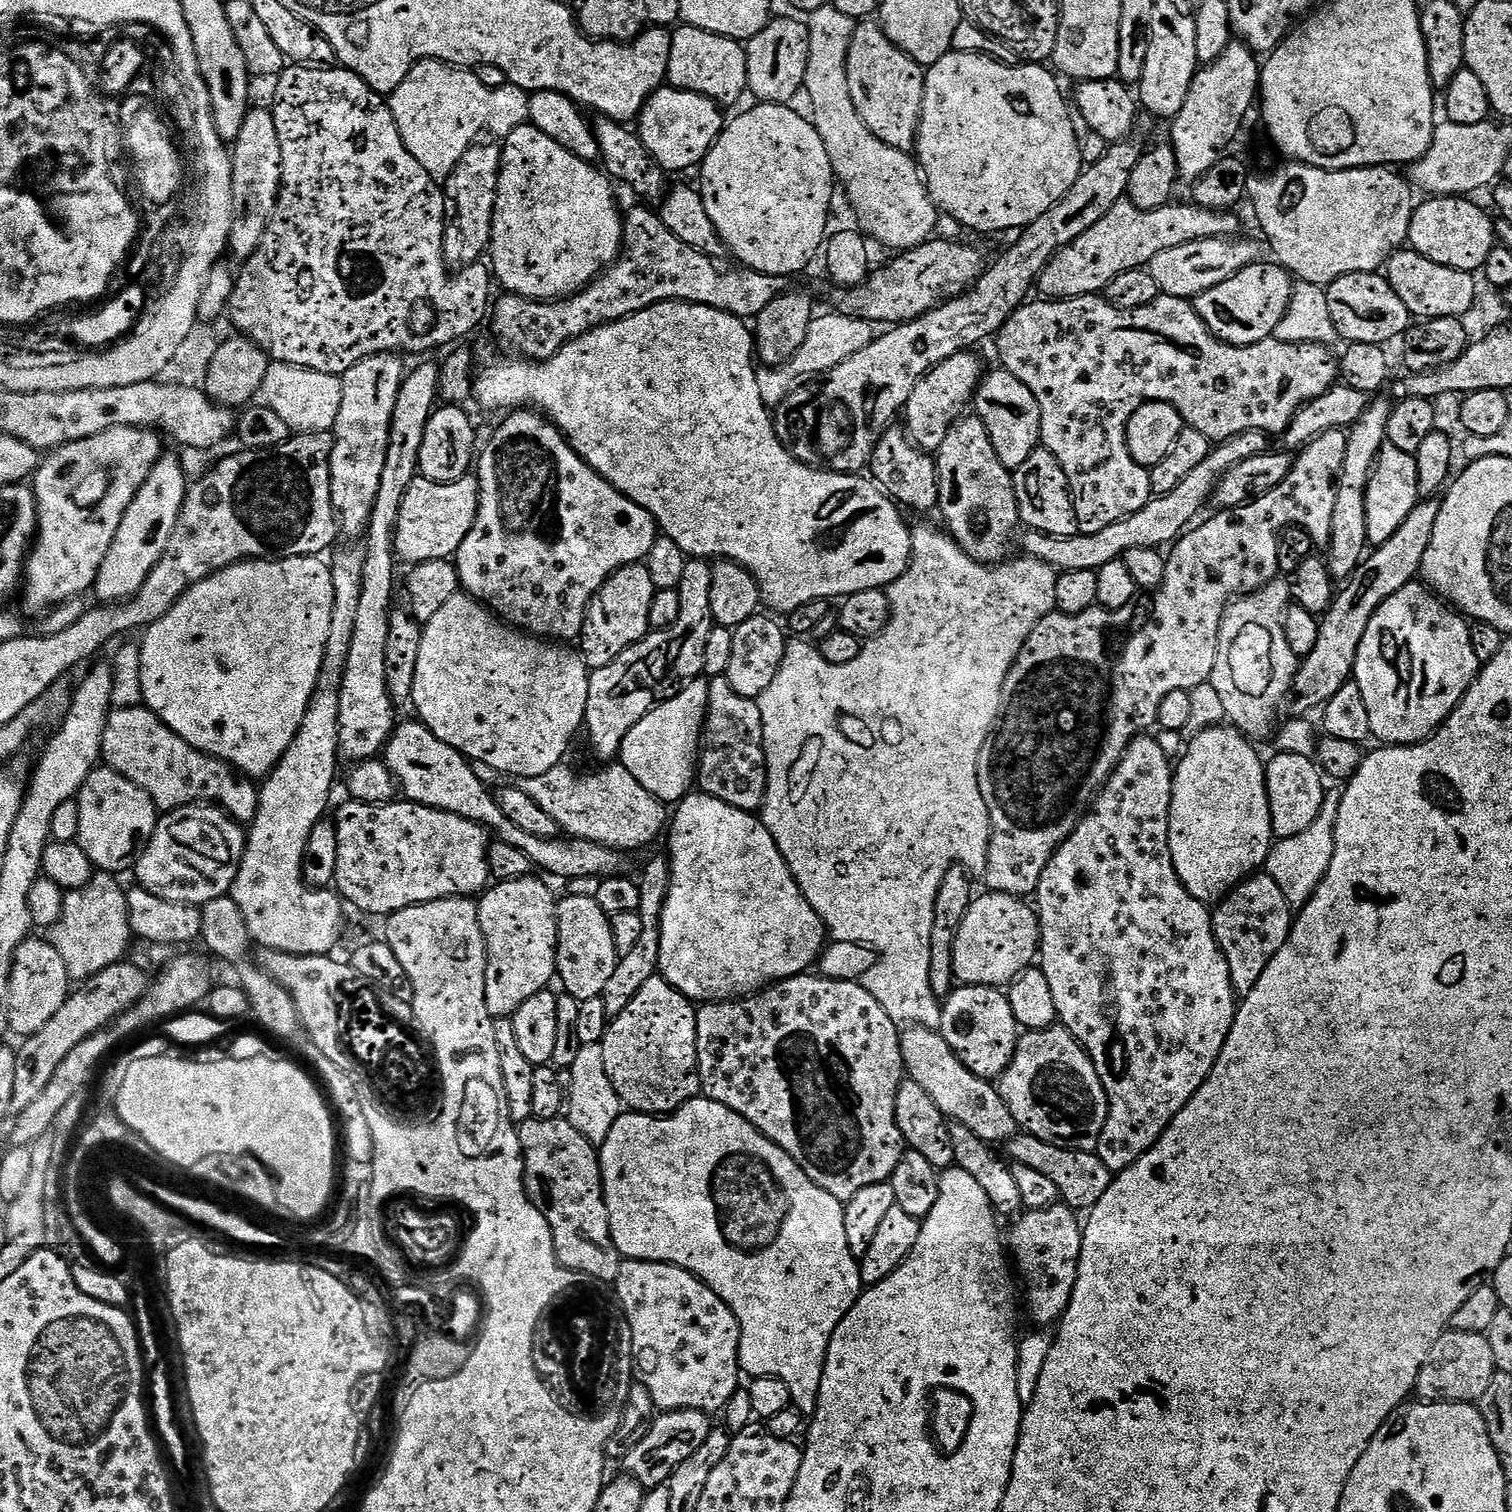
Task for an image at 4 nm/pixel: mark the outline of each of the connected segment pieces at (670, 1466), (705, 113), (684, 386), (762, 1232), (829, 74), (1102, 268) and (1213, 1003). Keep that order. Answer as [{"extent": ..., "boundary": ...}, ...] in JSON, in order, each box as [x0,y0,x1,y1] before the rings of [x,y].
[{"extent":[622,1410,714,1490],"boundary":[[[696,1410],[660,1412],[637,1439],[634,1450],[626,1454],[622,1462],[623,1471],[635,1478],[645,1490],[667,1484],[674,1470],[678,1470],[678,1466],[682,1466],[682,1462],[686,1462],[686,1458],[690,1458],[706,1438],[710,1438],[714,1427],[712,1420],[709,1413]]]},{"extent":[638,86,726,173],"boundary":[[[661,86],[646,102],[646,106],[640,111],[638,117],[638,135],[646,150],[654,160],[664,167],[665,173],[684,172],[687,168],[695,169],[704,163],[706,154],[716,144],[726,123],[726,116],[723,116],[721,105],[717,104],[709,96],[703,96],[697,92],[684,92],[680,88]]]},{"extent":[474,300,912,614],"boundary":[[[668,300],[665,304],[655,304],[646,310],[642,310],[633,316],[622,318],[618,322],[610,322],[603,324],[600,328],[590,330],[586,334],[579,336],[577,340],[572,340],[566,346],[562,346],[562,350],[558,350],[558,354],[554,354],[548,360],[543,362],[529,362],[527,359],[520,360],[492,360],[484,369],[477,371],[474,376],[474,400],[477,400],[482,407],[488,412],[500,412],[503,408],[507,410],[539,410],[551,423],[555,424],[561,432],[564,433],[572,449],[576,451],[576,455],[584,460],[591,468],[603,478],[610,486],[614,486],[626,498],[630,498],[638,506],[645,508],[650,515],[655,518],[659,531],[663,535],[668,536],[674,542],[678,542],[678,546],[682,546],[682,550],[690,558],[723,558],[725,560],[735,560],[736,563],[748,571],[755,578],[760,591],[760,599],[765,609],[771,610],[773,613],[781,612],[787,614],[798,610],[798,606],[806,606],[806,602],[814,602],[815,600],[835,601],[834,598],[843,598],[845,596],[853,596],[862,590],[874,590],[875,588],[884,590],[889,584],[893,584],[898,578],[902,578],[902,574],[907,570],[912,562],[912,528],[910,524],[904,521],[905,513],[901,511],[895,500],[891,496],[880,491],[879,487],[871,479],[865,478],[860,474],[849,474],[847,472],[829,472],[823,468],[809,468],[803,464],[801,460],[796,459],[792,455],[789,445],[780,441],[776,433],[773,413],[770,408],[764,404],[761,391],[758,390],[758,368],[754,363],[754,332],[745,321],[726,314],[722,310],[714,310],[710,306],[702,306],[701,304],[681,304],[679,300]]]},{"extent":[599,1098,862,1412],"boundary":[[[697,1098],[686,1102],[677,1112],[667,1116],[645,1116],[642,1112],[625,1111],[615,1122],[614,1130],[610,1130],[610,1138],[599,1145],[600,1173],[604,1183],[604,1201],[610,1222],[612,1241],[621,1257],[630,1260],[653,1260],[663,1264],[676,1264],[687,1272],[693,1272],[738,1318],[740,1327],[740,1371],[749,1377],[769,1376],[778,1378],[790,1386],[792,1403],[801,1411],[808,1412],[816,1403],[818,1386],[822,1382],[822,1370],[826,1362],[826,1354],[830,1346],[830,1338],[842,1322],[842,1318],[854,1306],[859,1298],[862,1285],[860,1283],[860,1265],[858,1257],[850,1254],[850,1246],[846,1246],[846,1218],[844,1204],[832,1194],[826,1194],[822,1186],[810,1182],[806,1178],[806,1170],[779,1148],[773,1140],[766,1138],[753,1124],[746,1122],[734,1110],[722,1106],[707,1098]]]},{"extent":[803,2,938,250],"boundary":[[[825,2],[818,10],[811,12],[806,23],[810,34],[810,54],[803,91],[806,96],[808,92],[816,129],[830,154],[832,169],[842,181],[842,192],[848,195],[848,200],[852,203],[852,212],[856,215],[855,223],[859,231],[863,232],[865,237],[873,241],[876,239],[878,243],[885,244],[888,248],[896,248],[892,250],[919,248],[921,244],[933,239],[935,232],[932,231],[936,228],[938,209],[928,197],[928,189],[924,186],[924,177],[917,161],[909,153],[894,150],[894,146],[886,146],[886,142],[875,136],[866,126],[866,122],[862,122],[862,118],[856,113],[856,107],[850,96],[850,82],[846,78],[846,58],[857,21],[842,14],[842,10],[838,10],[831,2]]]},{"extent":[1038,199,1240,300],"boundary":[[[1128,199],[1114,202],[1114,206],[1096,225],[1090,226],[1082,238],[1074,238],[1070,246],[1066,246],[1057,256],[1048,263],[1040,273],[1038,281],[1039,295],[1053,300],[1067,300],[1074,296],[1094,296],[1103,293],[1104,289],[1118,278],[1118,274],[1126,274],[1126,270],[1144,268],[1162,250],[1174,250],[1174,246],[1186,246],[1186,242],[1198,242],[1199,240],[1222,240],[1237,235],[1240,228],[1240,220],[1235,211],[1214,212],[1205,208],[1199,208],[1196,204],[1185,202],[1173,202],[1164,208],[1155,208],[1149,212],[1142,212],[1134,202]]]},{"extent":[1034,734,1238,1174],"boundary":[[[1148,734],[1137,736],[1120,759],[1120,764],[1112,771],[1111,778],[1101,788],[1099,796],[1094,801],[1094,807],[1084,813],[1080,825],[1052,855],[1046,870],[1042,870],[1042,878],[1034,893],[1034,907],[1040,917],[1038,966],[1050,982],[1057,1021],[1084,1047],[1084,1052],[1094,1062],[1094,1070],[1098,1070],[1098,1078],[1106,1090],[1108,1117],[1095,1153],[1098,1158],[1102,1158],[1102,1162],[1106,1162],[1106,1166],[1114,1174],[1125,1172],[1131,1164],[1138,1162],[1138,1158],[1142,1158],[1142,1154],[1151,1150],[1160,1135],[1168,1129],[1172,1119],[1204,1085],[1222,1054],[1226,1038],[1234,1026],[1238,1007],[1238,997],[1232,989],[1226,958],[1216,945],[1212,933],[1212,912],[1209,905],[1191,896],[1190,891],[1179,880],[1171,858],[1171,848],[1168,845],[1168,819],[1173,773],[1173,761],[1162,752],[1158,740]]]}]

